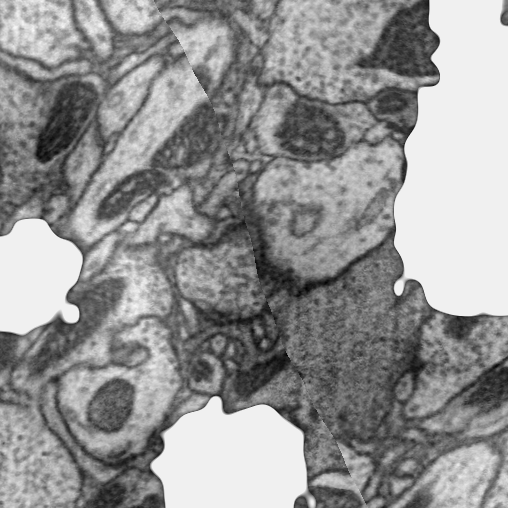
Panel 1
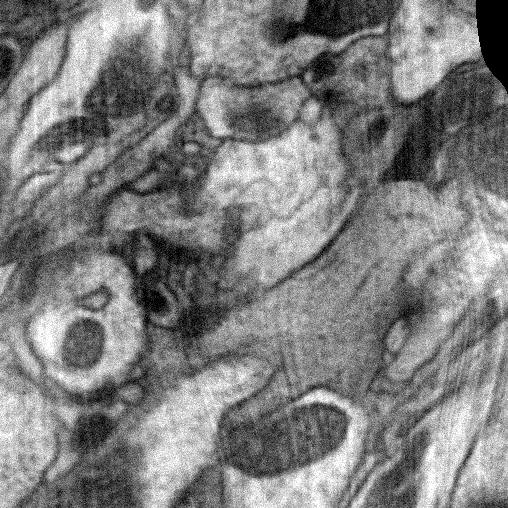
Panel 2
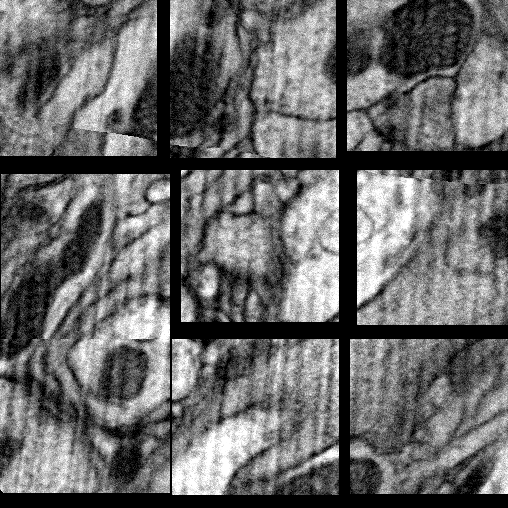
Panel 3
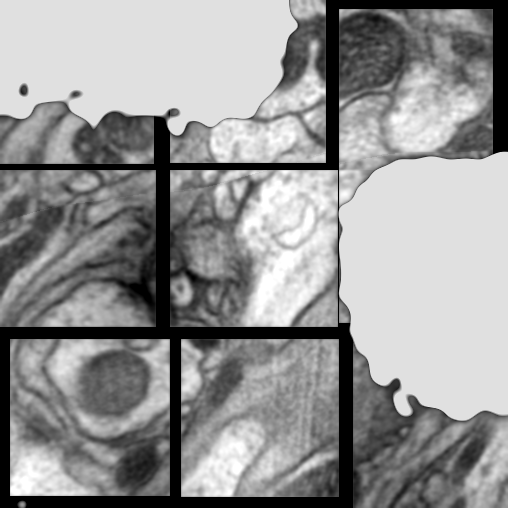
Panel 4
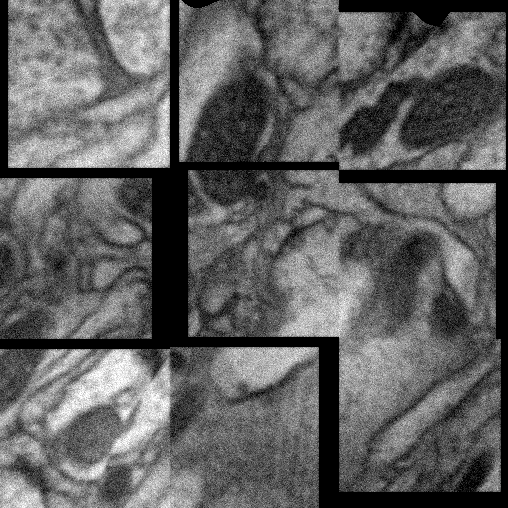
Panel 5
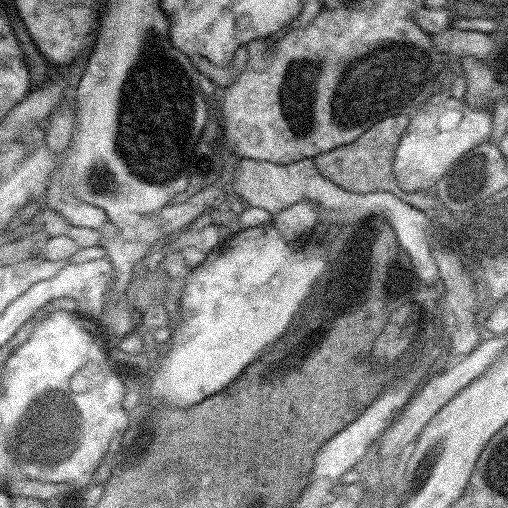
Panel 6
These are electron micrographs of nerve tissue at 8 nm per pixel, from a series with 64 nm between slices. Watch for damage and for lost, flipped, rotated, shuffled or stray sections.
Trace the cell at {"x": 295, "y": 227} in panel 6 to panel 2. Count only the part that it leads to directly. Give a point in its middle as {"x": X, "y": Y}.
{"x": 314, "y": 108}

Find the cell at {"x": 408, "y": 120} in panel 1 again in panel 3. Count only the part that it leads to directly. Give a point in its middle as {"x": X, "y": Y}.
{"x": 421, "y": 119}

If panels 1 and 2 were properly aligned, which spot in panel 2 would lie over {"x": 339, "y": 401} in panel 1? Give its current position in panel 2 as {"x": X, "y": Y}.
{"x": 333, "y": 359}

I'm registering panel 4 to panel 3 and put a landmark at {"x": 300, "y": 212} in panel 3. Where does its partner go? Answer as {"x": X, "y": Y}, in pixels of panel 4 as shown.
{"x": 254, "y": 211}

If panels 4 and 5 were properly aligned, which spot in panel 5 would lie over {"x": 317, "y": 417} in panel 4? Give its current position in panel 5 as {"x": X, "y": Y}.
{"x": 296, "y": 480}

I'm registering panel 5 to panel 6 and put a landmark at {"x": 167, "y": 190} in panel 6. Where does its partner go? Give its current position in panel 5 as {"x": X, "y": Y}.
{"x": 229, "y": 210}

